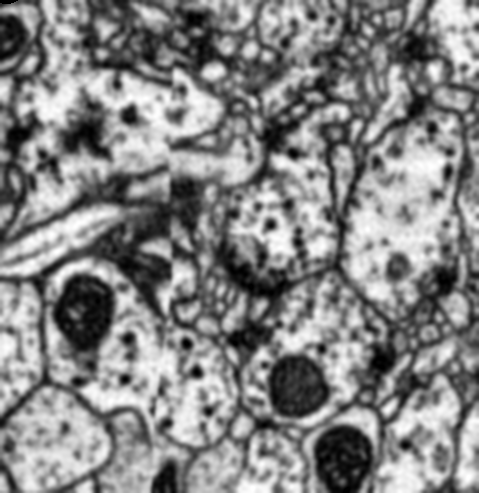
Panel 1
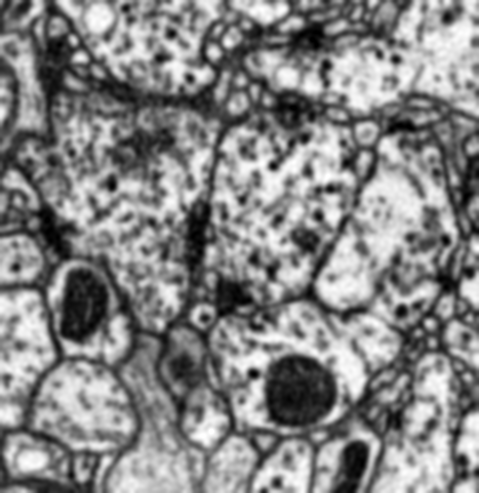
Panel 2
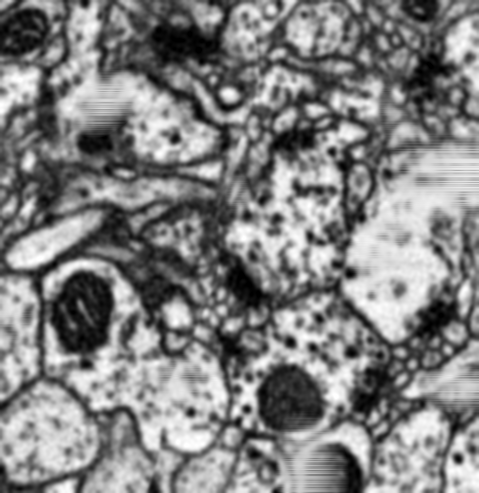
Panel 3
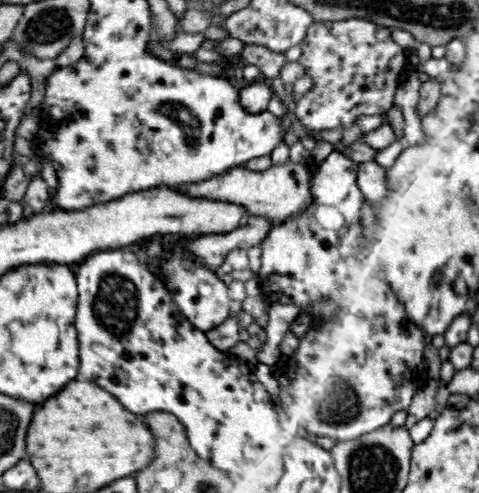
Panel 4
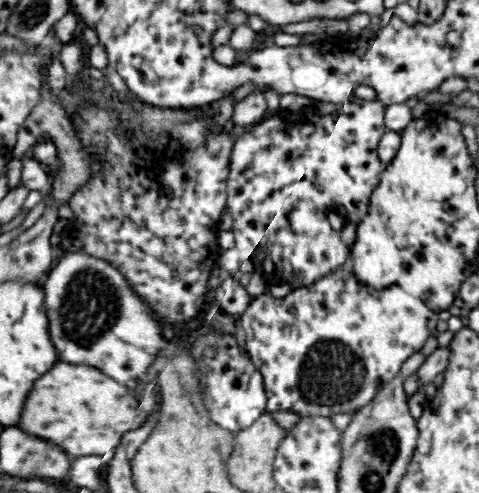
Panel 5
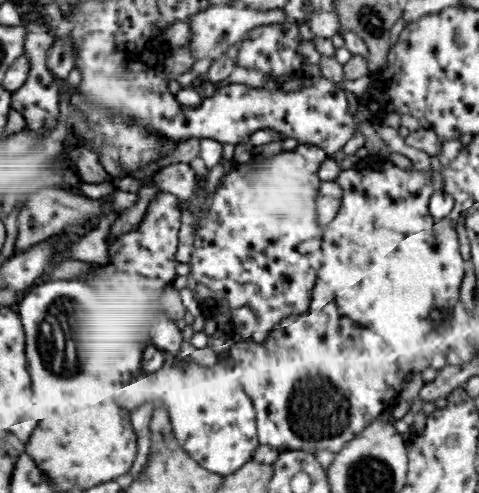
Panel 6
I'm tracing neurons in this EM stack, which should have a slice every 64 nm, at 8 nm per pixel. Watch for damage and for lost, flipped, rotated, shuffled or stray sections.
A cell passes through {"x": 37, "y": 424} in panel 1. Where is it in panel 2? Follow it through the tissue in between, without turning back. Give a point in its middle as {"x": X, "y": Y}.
{"x": 84, "y": 405}

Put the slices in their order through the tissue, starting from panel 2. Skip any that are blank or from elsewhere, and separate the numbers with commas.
2, 5, 6, 3, 1, 4

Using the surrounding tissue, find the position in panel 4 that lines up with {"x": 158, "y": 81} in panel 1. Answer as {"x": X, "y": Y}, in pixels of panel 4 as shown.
{"x": 207, "y": 76}

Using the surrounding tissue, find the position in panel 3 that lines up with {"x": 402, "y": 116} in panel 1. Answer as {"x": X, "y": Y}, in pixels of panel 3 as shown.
{"x": 416, "y": 138}

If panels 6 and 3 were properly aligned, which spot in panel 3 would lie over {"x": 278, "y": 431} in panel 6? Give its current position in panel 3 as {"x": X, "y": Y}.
{"x": 249, "y": 418}

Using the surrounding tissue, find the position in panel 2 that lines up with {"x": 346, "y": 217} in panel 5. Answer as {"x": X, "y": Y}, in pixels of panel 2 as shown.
{"x": 316, "y": 241}

